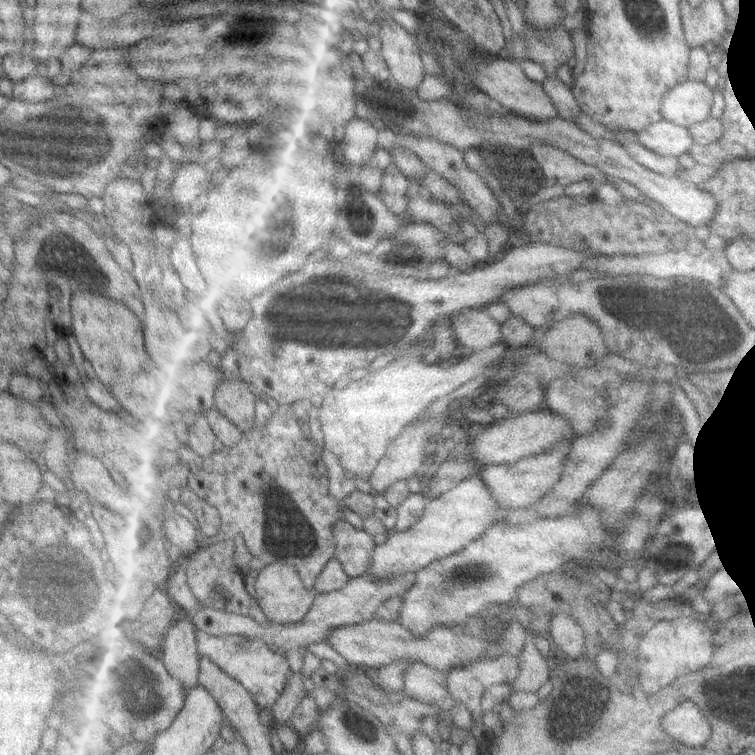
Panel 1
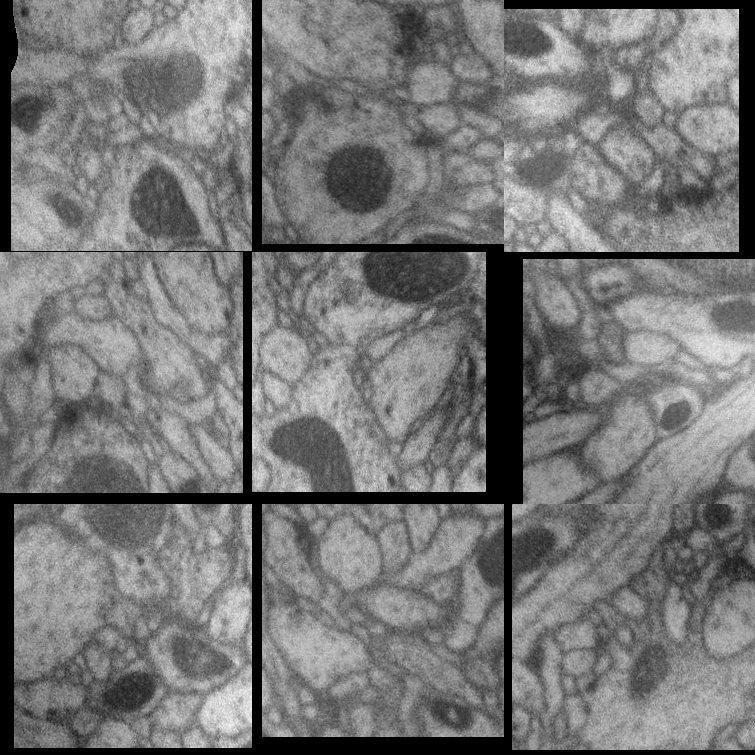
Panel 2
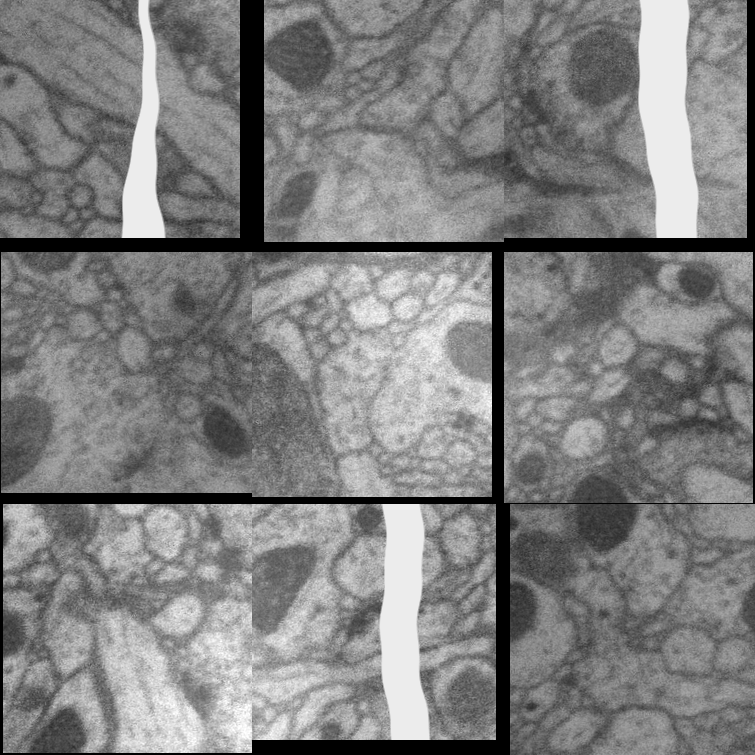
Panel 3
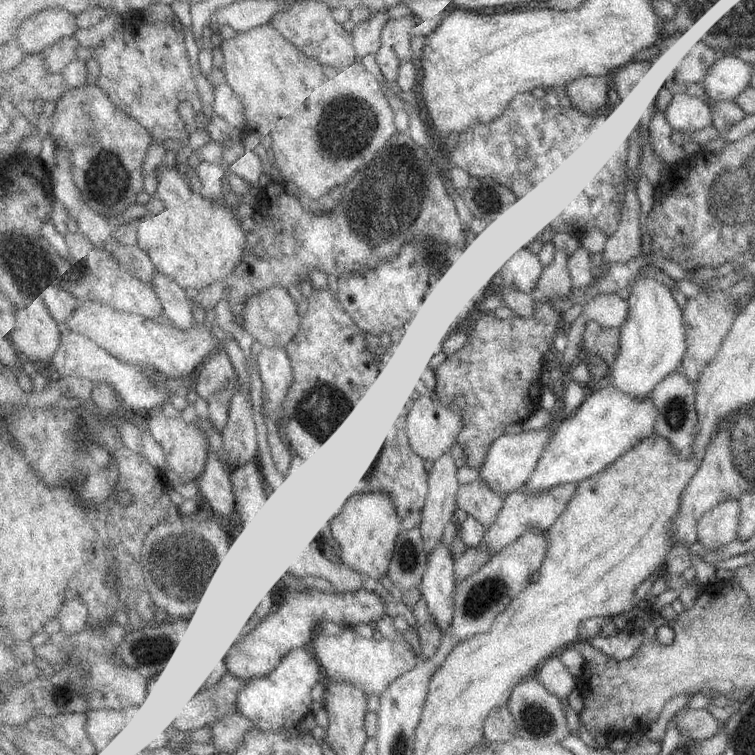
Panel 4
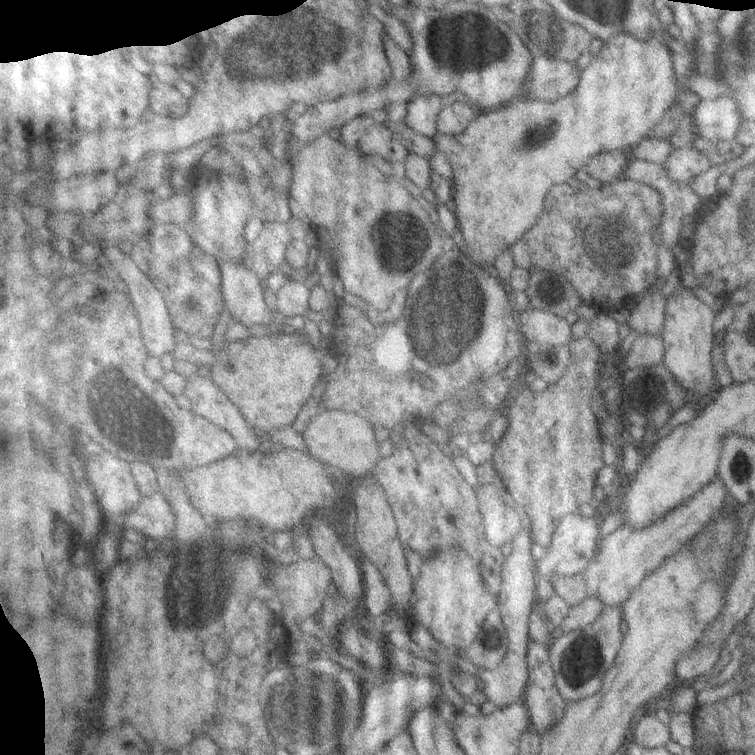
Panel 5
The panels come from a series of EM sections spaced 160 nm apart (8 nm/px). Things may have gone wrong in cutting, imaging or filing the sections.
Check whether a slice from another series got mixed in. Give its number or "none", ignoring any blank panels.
none

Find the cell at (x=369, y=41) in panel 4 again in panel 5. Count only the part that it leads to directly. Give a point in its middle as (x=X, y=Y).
(x=424, y=111)

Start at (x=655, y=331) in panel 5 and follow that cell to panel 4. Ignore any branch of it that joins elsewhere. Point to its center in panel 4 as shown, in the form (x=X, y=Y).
(x=624, y=247)

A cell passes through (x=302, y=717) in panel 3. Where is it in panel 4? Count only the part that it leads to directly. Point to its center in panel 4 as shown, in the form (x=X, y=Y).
(x=215, y=484)

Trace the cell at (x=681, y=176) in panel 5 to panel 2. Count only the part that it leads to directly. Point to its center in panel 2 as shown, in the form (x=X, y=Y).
(x=710, y=130)

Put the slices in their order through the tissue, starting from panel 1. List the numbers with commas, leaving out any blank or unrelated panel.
1, 2, 3, 4, 5

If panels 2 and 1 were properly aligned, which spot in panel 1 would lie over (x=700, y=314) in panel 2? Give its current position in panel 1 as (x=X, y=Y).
(x=600, y=298)

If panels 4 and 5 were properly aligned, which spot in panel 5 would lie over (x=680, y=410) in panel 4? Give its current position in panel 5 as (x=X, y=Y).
(x=733, y=444)

